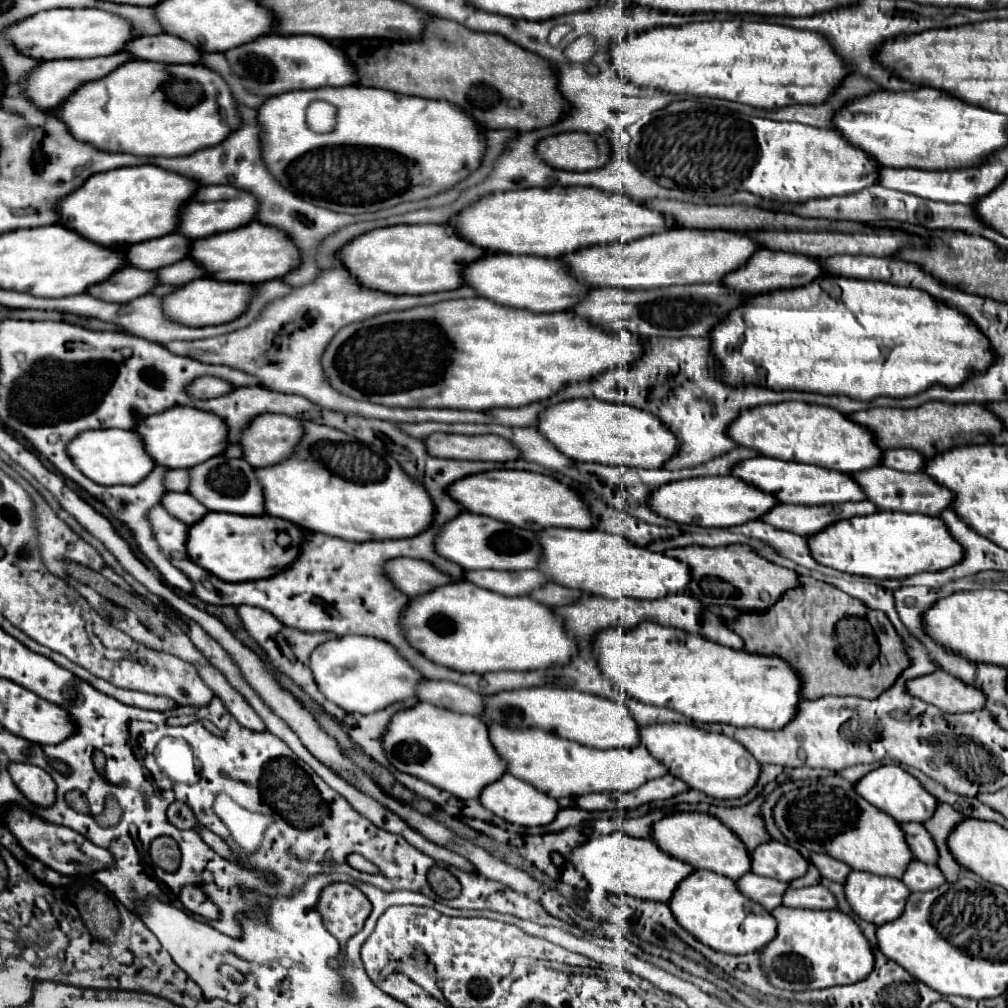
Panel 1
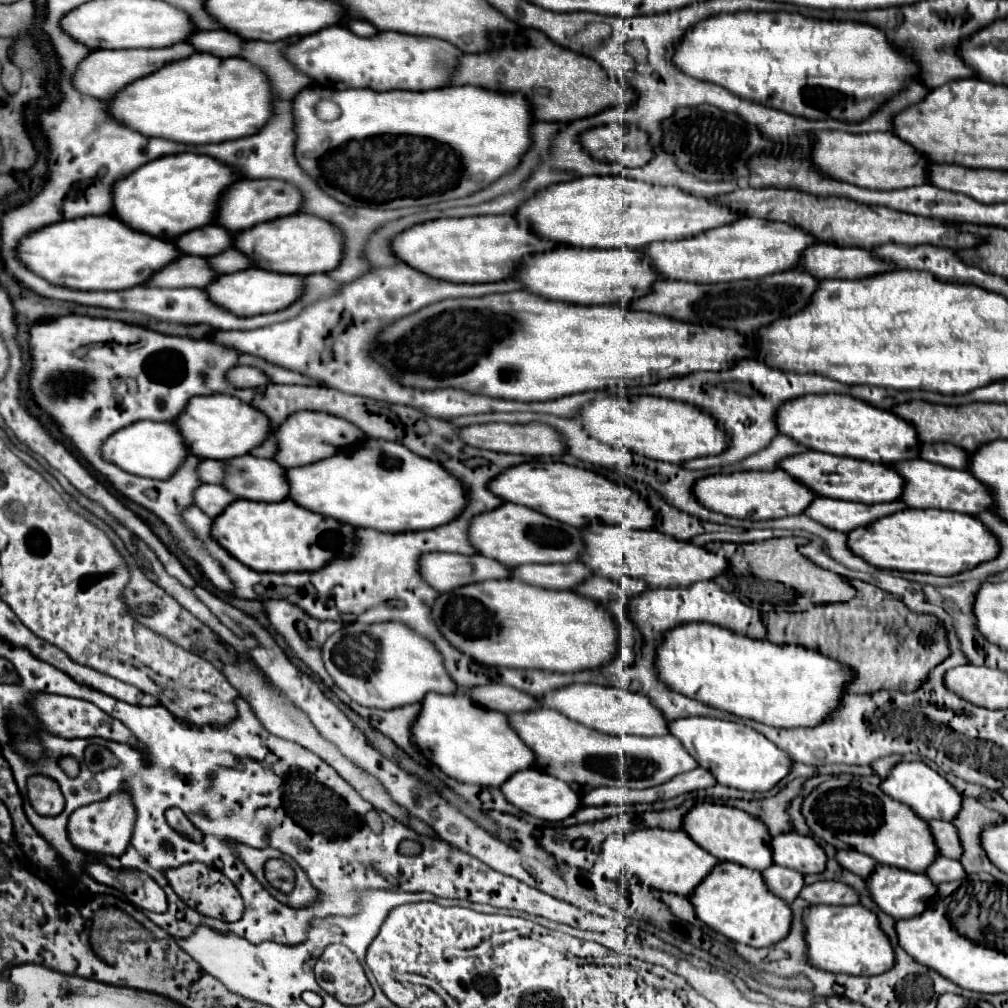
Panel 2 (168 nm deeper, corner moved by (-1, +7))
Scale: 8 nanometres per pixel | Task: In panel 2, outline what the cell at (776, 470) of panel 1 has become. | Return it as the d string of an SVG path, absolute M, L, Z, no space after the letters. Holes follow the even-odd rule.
M810 450L804 454L784 458L780 468L786 470L788 474L792 474L798 482L810 486L820 496L828 496L828 498L876 504L876 502L900 500L900 492L904 492L904 478L892 468L892 464L872 464L866 460Z

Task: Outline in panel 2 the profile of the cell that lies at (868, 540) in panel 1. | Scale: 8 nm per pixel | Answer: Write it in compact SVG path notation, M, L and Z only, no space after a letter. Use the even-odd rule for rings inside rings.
M906 508L848 534L848 546L876 568L954 576L996 558L1000 540L974 516L948 510Z

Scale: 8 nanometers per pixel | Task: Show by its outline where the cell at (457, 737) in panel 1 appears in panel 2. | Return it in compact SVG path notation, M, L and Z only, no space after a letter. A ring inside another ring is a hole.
M436 692L426 694L420 716L416 718L412 728L412 740L414 740L414 746L428 760L432 760L442 772L466 784L502 786L512 774L534 766L534 752L522 742L522 738L518 738L518 734L508 722L508 714L480 708L478 704L472 704L468 696L460 696L460 694L436 694Z

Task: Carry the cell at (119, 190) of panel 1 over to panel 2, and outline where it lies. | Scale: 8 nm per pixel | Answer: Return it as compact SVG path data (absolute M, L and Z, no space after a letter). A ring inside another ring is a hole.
M192 152L164 156L144 164L130 176L116 182L114 216L134 230L150 236L162 236L164 240L174 240L190 230L212 224L212 212L216 212L220 192L224 192L224 188L238 178L242 178L238 170L212 156Z

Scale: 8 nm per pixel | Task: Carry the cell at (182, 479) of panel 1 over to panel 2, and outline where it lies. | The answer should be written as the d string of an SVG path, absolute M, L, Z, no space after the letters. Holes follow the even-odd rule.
M204 460L198 468L202 482L206 484L222 484L224 482L224 462L222 460Z

